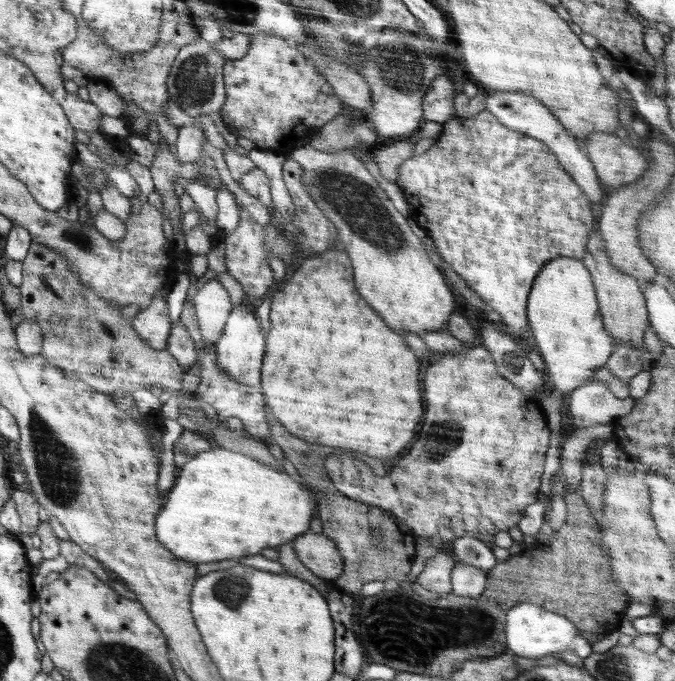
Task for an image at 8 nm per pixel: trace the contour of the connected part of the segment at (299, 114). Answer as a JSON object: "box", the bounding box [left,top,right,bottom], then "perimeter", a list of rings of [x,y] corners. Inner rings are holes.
{"box":[219,33,344,151],"perimeter":[[[258,33],[252,35],[249,45],[248,52],[242,58],[227,59],[223,68],[226,98],[219,115],[230,133],[252,140],[258,149],[278,151],[314,135],[315,130],[338,116],[344,103],[335,95],[325,76],[318,72],[317,66],[297,49],[296,44],[279,36]]]}

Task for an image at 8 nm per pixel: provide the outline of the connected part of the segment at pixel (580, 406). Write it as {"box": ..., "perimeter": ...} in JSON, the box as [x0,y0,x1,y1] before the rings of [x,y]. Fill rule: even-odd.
{"box":[568,381,635,428],"perimeter":[[[592,381],[571,392],[568,410],[577,428],[592,427],[615,423],[630,413],[635,402],[631,397],[615,397],[604,382]]]}

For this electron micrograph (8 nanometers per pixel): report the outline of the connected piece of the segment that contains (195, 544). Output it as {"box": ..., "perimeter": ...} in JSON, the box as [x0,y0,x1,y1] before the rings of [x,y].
{"box":[155,446,320,564],"perimeter":[[[215,446],[206,452],[200,452],[194,458],[191,458],[184,466],[178,469],[177,477],[175,478],[174,486],[169,490],[167,495],[166,504],[162,511],[158,513],[155,520],[155,535],[157,541],[167,548],[176,558],[182,560],[189,560],[194,564],[202,564],[204,562],[216,562],[220,560],[228,560],[232,558],[254,556],[260,554],[263,548],[279,548],[281,544],[286,544],[289,541],[293,541],[298,535],[308,532],[310,526],[310,520],[312,515],[318,512],[320,503],[318,503],[318,494],[314,493],[314,489],[310,488],[309,484],[298,483],[295,473],[286,464],[281,463],[283,467],[282,472],[278,472],[277,468],[269,466],[268,464],[262,464],[257,460],[253,460],[249,456],[240,452],[234,452],[226,450],[220,446]]]}

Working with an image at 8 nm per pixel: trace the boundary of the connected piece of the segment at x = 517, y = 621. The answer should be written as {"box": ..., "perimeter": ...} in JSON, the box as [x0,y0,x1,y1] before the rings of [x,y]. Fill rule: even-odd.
{"box":[505,603,592,660],"perimeter":[[[520,603],[512,607],[505,617],[505,635],[507,649],[513,654],[520,654],[526,658],[542,658],[554,652],[571,650],[580,656],[582,660],[588,658],[592,652],[592,645],[580,635],[581,631],[577,626],[566,620],[565,616],[555,613],[553,610],[546,610],[540,605]]]}

